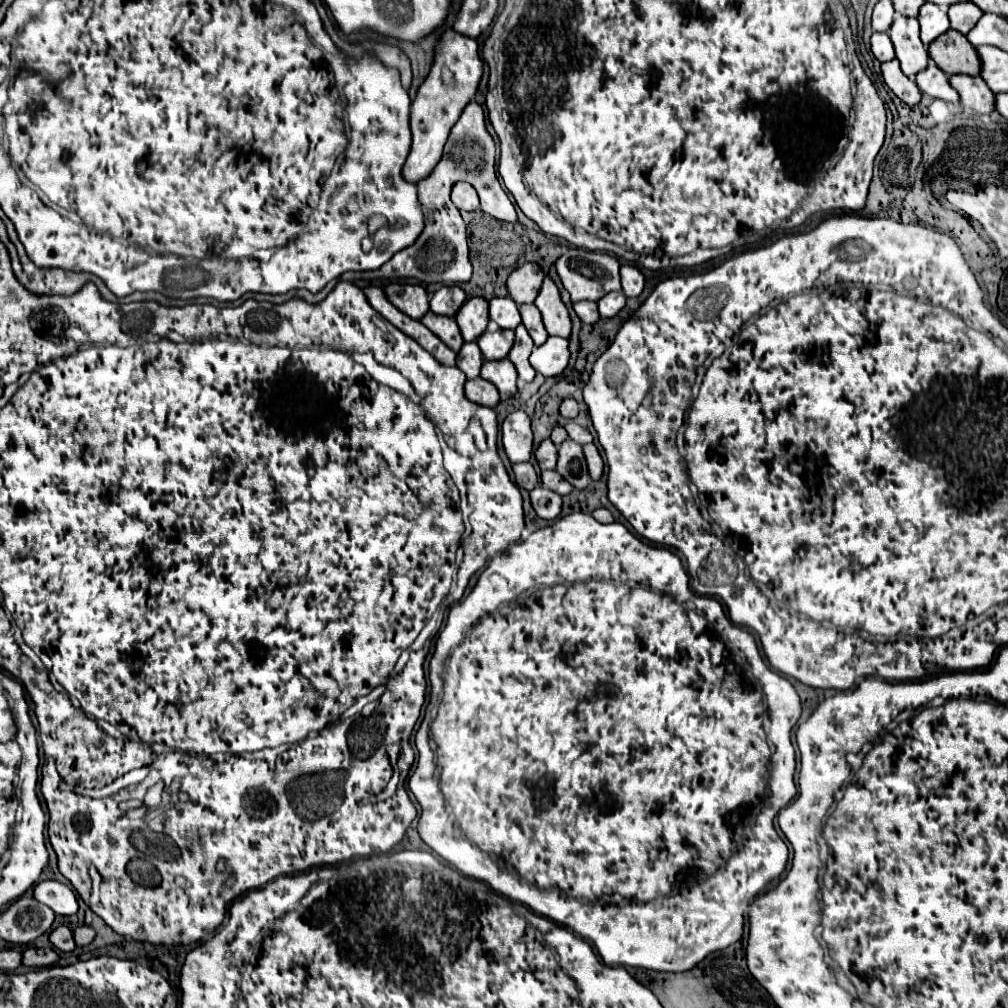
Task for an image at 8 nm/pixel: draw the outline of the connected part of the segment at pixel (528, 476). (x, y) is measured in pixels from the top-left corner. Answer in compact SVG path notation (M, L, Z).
M516 463L512 465L512 471L514 471L514 479L518 487L524 487L526 491L532 491L536 487L538 477L536 477L532 463Z

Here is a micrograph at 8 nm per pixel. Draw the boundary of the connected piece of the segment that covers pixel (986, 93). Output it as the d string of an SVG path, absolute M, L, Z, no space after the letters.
M952 75L948 83L960 93L960 103L966 109L974 109L978 113L992 113L994 111L994 93L984 85L982 77L972 75Z

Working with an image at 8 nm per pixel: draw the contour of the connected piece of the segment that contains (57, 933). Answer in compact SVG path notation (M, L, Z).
M60 925L56 927L52 933L50 933L50 943L60 949L60 951L74 951L74 941L72 941L72 931L66 927L66 925Z

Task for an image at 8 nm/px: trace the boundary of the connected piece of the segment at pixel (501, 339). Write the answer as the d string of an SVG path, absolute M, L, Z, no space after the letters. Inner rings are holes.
M496 329L496 331L486 331L478 339L478 347L484 355L486 361L498 361L508 355L508 351L514 345L514 331L510 329Z

